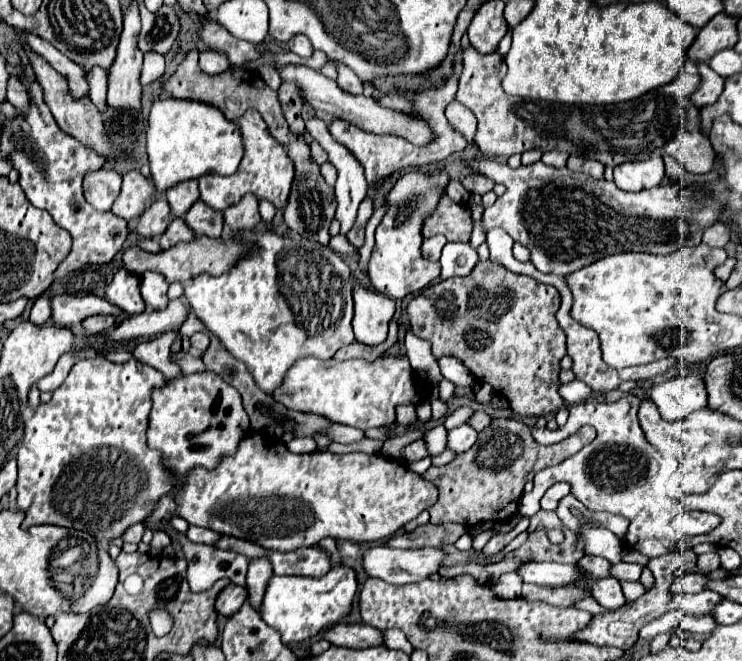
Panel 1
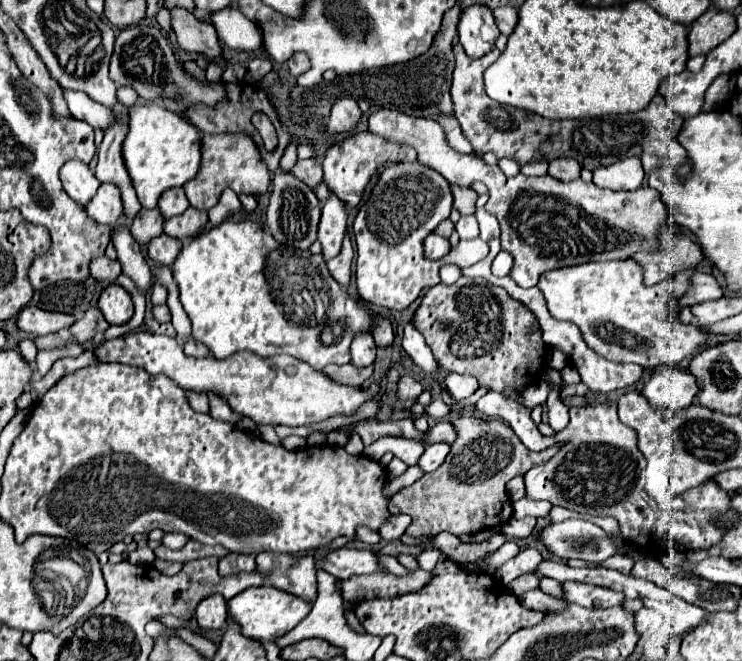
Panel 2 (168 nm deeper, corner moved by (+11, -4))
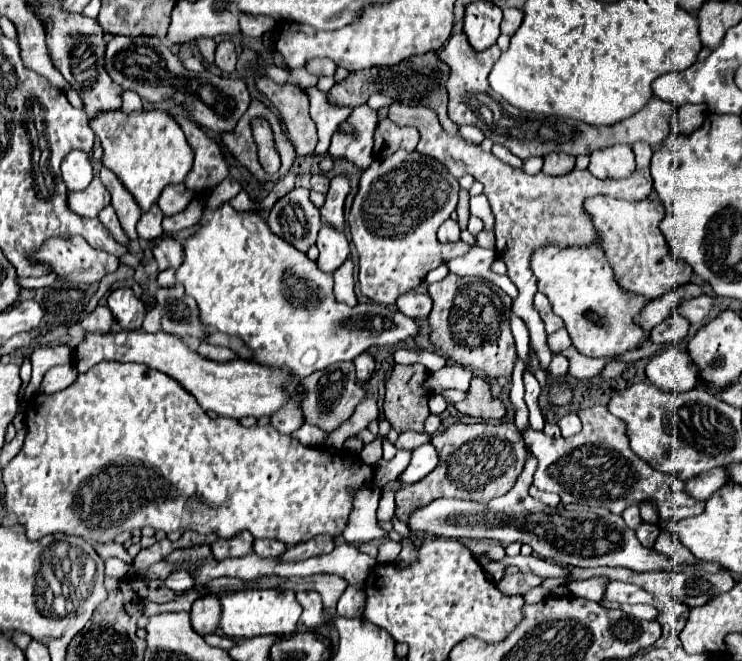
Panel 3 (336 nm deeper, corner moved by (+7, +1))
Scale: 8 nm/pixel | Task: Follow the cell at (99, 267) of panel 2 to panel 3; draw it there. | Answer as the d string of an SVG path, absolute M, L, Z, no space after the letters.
M82 237L48 239L36 259L48 261L62 279L74 283L96 283L118 269L118 259L106 251L92 249Z

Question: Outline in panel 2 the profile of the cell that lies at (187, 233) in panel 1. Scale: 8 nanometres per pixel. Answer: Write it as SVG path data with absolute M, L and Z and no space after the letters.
M160 234L148 244L148 258L160 266L172 266L176 256L182 250L182 242L176 238L170 238L166 234Z

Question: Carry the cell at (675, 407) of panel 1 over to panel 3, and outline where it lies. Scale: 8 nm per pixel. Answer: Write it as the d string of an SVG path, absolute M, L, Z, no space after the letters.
M669 345L648 363L646 377L656 389L670 393L686 393L696 387L698 369L686 351Z

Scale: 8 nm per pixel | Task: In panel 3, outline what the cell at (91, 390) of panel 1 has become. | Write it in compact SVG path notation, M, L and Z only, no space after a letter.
M102 361L90 367L86 373L80 373L78 379L70 387L58 393L52 393L52 395L36 393L32 401L28 403L26 427L28 427L28 435L24 439L24 445L20 453L8 463L8 467L4 467L2 481L6 487L4 505L10 513L18 517L18 523L24 525L26 537L30 541L36 541L52 533L66 533L66 535L84 537L88 543L94 543L94 541L112 543L114 537L122 531L154 527L156 531L164 531L164 533L194 529L202 533L214 533L222 539L232 539L242 531L250 531L256 539L276 539L286 545L296 545L322 533L332 535L332 537L342 535L342 531L348 525L354 493L374 481L374 467L364 463L360 455L350 453L346 449L330 451L328 447L308 447L290 435L278 433L272 425L244 427L240 425L240 421L232 421L232 417L218 417L218 419L208 417L206 411L200 409L200 405L196 405L196 397L192 397L192 393L188 393L182 385L172 381L172 377L168 377L166 373L148 369L146 365L140 365L140 363Z

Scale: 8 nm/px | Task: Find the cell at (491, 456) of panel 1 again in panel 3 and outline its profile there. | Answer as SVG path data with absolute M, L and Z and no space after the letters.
M452 423L446 431L432 435L432 445L440 455L438 467L424 479L396 491L396 511L402 523L406 523L416 509L432 503L434 497L490 503L492 499L506 495L530 455L514 423Z

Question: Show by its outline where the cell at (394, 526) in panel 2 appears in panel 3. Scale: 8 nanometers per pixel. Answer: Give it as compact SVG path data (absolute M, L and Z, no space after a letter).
M382 493L380 497L380 507L378 507L378 519L380 521L392 521L396 517L396 501L394 501L394 493Z

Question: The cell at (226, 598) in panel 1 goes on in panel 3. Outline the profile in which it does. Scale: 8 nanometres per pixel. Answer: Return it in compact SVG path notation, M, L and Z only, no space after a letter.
M204 595L204 597L196 599L192 603L192 611L190 611L190 619L192 619L194 631L200 633L200 635L214 633L218 629L220 615L222 615L220 597L216 597L216 595Z

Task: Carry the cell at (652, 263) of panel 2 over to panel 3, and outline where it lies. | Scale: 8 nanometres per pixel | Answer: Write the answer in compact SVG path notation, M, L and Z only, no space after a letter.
M590 197L586 201L586 211L592 215L596 229L602 233L602 249L618 275L620 285L628 291L648 295L650 299L688 283L692 277L692 267L668 253L668 243L664 243L656 219L648 219L648 215L664 215L666 211L662 201L656 199L658 197L644 201L622 201L614 197Z

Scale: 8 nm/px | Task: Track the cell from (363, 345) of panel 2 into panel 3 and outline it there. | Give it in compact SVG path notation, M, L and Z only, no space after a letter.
M362 353L354 359L354 365L356 365L356 375L358 375L358 381L364 383L368 381L368 377L372 375L374 371L374 357L370 353Z

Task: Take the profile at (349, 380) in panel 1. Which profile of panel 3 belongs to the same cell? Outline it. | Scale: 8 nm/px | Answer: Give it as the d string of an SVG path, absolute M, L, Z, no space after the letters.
M142 329L136 331L118 331L116 335L102 335L102 333L88 333L86 339L76 347L72 363L80 373L86 373L92 365L100 361L136 361L144 363L150 369L162 371L176 379L180 385L184 385L186 391L190 391L202 409L216 411L218 415L242 419L246 415L252 415L256 419L260 417L272 417L276 411L280 411L286 403L296 401L302 403L304 399L304 387L302 379L292 373L288 367L268 367L254 359L232 359L232 361L212 361L200 357L196 351L190 351L180 337L170 335L166 331L158 333L146 333Z

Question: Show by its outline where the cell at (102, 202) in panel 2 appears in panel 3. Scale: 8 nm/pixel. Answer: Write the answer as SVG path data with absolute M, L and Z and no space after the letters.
M98 177L88 185L88 189L78 193L68 193L68 205L74 213L82 217L98 217L98 213L110 203L110 191L102 185Z

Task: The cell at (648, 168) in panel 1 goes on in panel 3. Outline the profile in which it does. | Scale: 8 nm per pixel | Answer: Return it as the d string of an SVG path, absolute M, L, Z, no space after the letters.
M616 145L590 153L588 171L598 179L624 179L636 171L636 155L628 145Z

